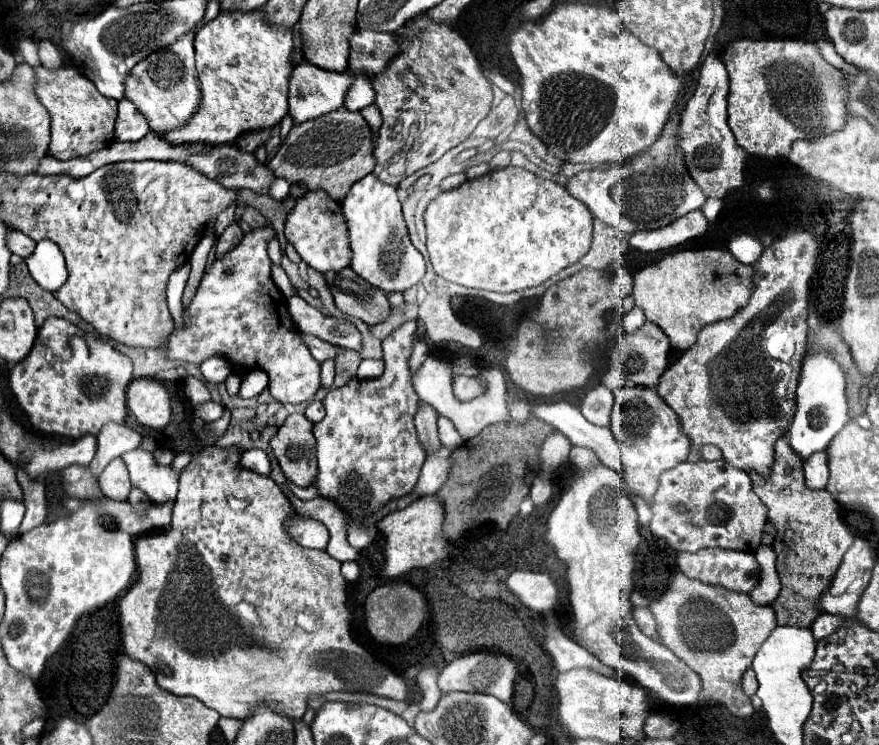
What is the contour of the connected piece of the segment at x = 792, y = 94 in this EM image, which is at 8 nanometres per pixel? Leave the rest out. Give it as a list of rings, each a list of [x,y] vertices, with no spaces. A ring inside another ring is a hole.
[[[734,40],[722,54],[722,62],[728,70],[728,124],[738,140],[738,144],[764,158],[788,156],[794,140],[814,138],[826,132],[842,128],[848,116],[846,108],[846,78],[840,70],[830,66],[812,42],[806,40]]]

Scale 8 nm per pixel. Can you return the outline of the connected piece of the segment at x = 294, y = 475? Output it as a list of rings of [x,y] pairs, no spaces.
[[[292,414],[268,442],[286,478],[302,488],[310,486],[316,476],[316,448],[312,428],[314,424],[304,414]]]

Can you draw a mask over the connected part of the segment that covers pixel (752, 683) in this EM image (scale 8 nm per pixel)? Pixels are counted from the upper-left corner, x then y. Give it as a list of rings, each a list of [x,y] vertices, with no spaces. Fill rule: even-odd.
[[[748,668],[742,676],[742,690],[746,692],[746,696],[754,696],[756,694],[756,688],[758,688],[758,682],[756,682],[756,676],[754,676],[754,670]]]

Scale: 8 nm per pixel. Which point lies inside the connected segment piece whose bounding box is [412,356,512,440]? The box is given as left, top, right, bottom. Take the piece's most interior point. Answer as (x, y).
(433, 382)

